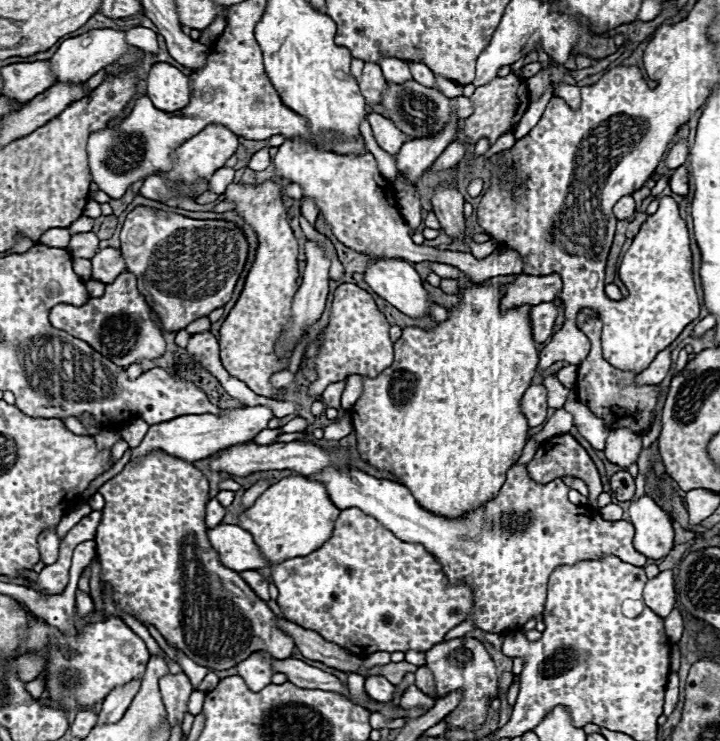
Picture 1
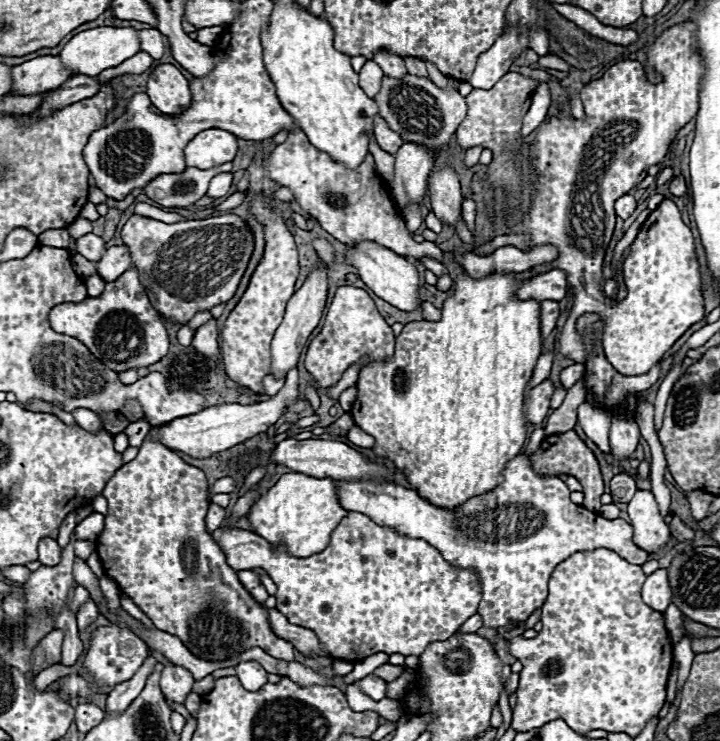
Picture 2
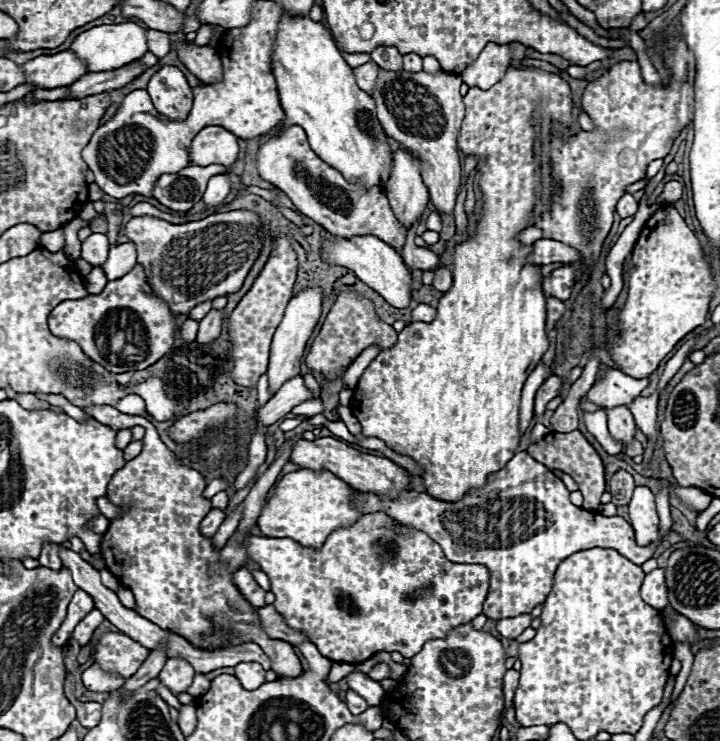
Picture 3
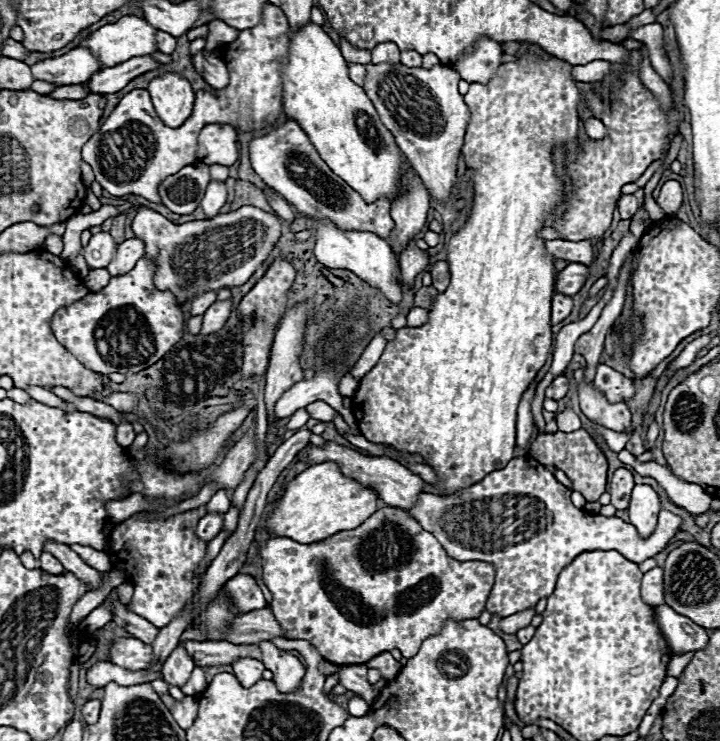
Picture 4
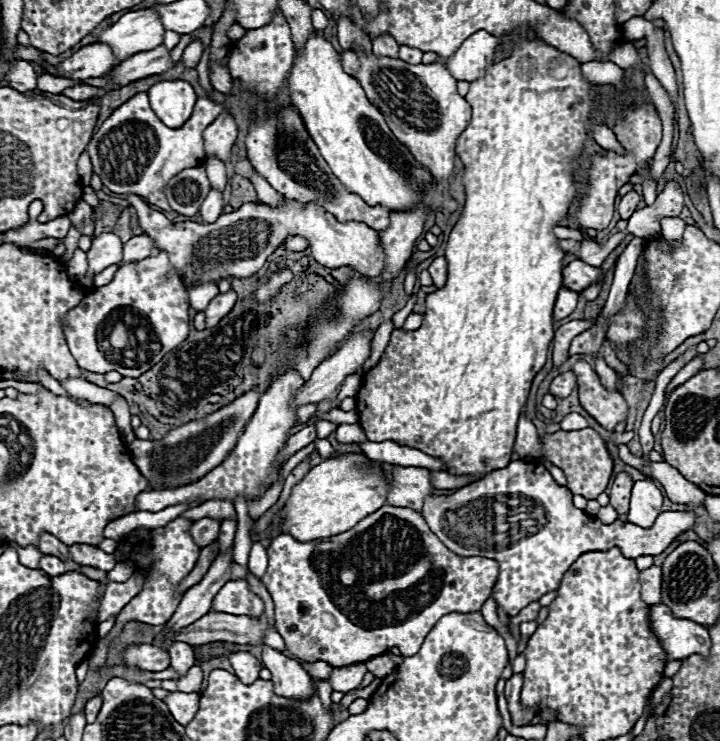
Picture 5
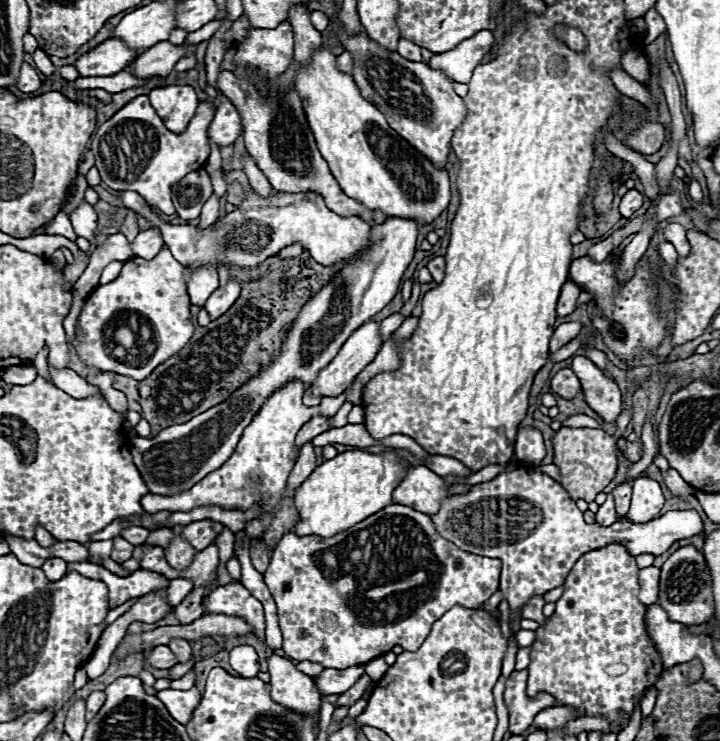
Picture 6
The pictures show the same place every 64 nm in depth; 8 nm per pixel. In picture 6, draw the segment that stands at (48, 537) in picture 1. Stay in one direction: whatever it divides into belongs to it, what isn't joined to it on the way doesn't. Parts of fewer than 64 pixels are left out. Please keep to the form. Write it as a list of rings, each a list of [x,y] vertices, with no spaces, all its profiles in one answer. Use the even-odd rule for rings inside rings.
[[[48,558],[42,564],[42,570],[48,576],[48,580],[60,580],[60,576],[66,574],[66,562],[62,558]]]

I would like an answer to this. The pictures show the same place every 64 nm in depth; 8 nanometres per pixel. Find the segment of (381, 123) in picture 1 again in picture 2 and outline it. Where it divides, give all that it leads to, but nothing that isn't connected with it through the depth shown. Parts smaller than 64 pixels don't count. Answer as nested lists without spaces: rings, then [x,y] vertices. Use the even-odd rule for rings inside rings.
[[[376,114],[374,116],[374,132],[376,132],[376,140],[380,144],[382,150],[390,152],[390,154],[396,154],[396,150],[402,146],[402,138],[398,132],[390,130],[388,124]]]

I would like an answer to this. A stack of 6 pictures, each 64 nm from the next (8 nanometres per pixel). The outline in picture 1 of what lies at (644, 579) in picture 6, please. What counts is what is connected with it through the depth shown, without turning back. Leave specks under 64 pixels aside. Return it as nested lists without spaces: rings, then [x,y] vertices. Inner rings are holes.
[[[664,570],[656,578],[648,580],[648,584],[644,588],[644,602],[654,614],[658,614],[660,618],[668,618],[670,610],[674,608],[674,576],[672,576],[672,570]]]

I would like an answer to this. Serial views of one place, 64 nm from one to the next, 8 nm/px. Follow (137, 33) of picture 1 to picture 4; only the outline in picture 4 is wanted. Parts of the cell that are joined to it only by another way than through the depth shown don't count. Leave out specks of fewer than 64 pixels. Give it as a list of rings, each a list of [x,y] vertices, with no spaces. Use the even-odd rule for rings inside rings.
[[[162,30],[156,32],[156,50],[158,52],[172,54],[174,52],[174,46],[176,46],[176,38],[174,36],[170,36],[168,32],[162,32]]]

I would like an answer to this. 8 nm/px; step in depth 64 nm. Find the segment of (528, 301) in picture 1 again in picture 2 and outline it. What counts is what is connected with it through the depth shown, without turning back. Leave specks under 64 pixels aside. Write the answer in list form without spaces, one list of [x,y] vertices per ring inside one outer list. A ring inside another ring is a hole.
[[[552,270],[540,276],[532,276],[522,282],[516,290],[518,300],[556,300],[560,302],[566,296],[566,274],[560,270]]]

